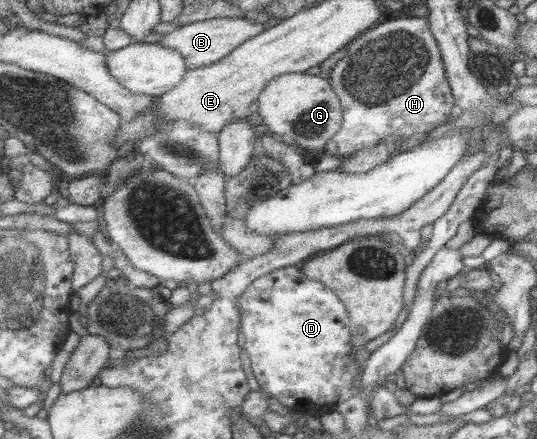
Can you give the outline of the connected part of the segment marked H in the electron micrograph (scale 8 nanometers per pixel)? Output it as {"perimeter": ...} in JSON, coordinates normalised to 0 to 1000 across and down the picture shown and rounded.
{"perimeter":[[[745,36],[713,52],[682,71],[676,80],[670,80],[667,89],[652,98],[646,107],[646,118],[629,139],[629,146],[618,155],[609,169],[609,180],[616,185],[618,200],[624,203],[629,214],[635,235],[641,241],[641,287],[633,294],[631,303],[626,303],[624,312],[611,323],[609,346],[618,353],[633,353],[642,360],[678,342],[678,337],[696,337],[715,319],[723,319],[726,310],[737,310],[741,323],[756,323],[764,310],[771,305],[790,305],[790,301],[801,301],[808,292],[816,292],[821,282],[834,273],[838,264],[838,246],[847,237],[847,221],[840,216],[840,198],[836,185],[831,180],[831,157],[825,153],[823,121],[819,118],[818,91],[812,91],[812,82],[803,66],[803,50],[799,41],[790,36]]]}

